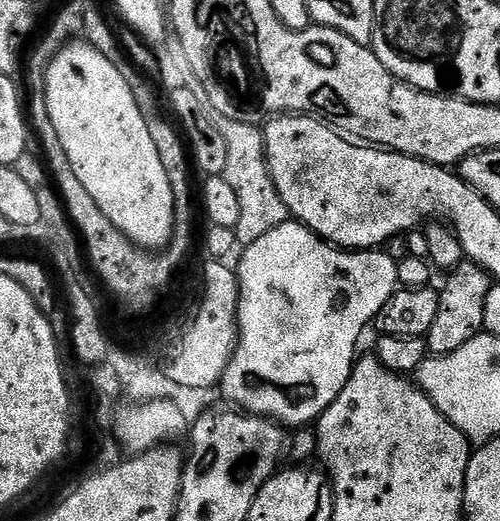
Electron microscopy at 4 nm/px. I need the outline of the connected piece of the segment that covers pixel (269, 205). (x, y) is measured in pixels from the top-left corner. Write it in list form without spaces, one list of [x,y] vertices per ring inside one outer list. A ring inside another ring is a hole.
[[[213,113],[212,119],[219,124],[219,132],[228,146],[228,160],[222,176],[236,190],[240,202],[240,220],[235,227],[236,242],[247,246],[275,229],[277,225],[288,222],[290,211],[273,185],[272,175],[268,171],[267,154],[264,149],[262,130],[254,124],[223,119],[220,114]]]

